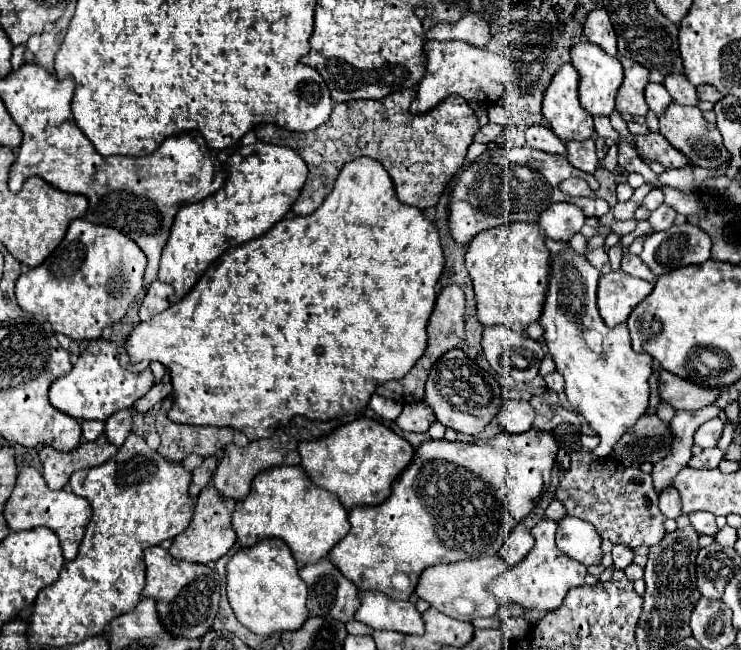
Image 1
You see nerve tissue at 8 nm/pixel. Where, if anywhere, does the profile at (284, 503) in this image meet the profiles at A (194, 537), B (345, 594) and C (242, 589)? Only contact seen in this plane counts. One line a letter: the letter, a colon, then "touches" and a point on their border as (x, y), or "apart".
A: touches (232, 523)
B: touches (314, 561)
C: touches (279, 539)

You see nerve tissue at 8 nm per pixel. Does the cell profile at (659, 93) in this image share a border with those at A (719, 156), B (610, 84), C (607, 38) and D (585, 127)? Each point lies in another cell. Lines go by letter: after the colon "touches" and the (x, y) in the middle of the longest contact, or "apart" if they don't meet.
A: touches (665, 109)
B: apart
C: apart
D: apart

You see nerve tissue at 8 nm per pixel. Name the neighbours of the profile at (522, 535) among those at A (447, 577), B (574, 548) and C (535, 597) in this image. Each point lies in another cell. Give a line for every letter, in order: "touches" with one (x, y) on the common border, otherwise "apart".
A: touches (504, 560)
B: apart
C: touches (528, 551)

